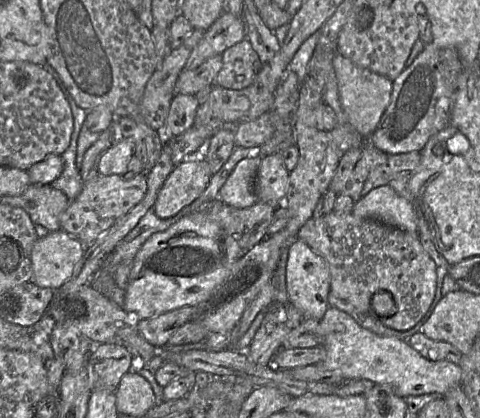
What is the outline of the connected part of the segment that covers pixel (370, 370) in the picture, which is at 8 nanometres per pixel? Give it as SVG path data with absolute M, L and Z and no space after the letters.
M329 306L324 317L319 322L318 333L326 351L325 359L316 364L322 364L324 368L337 373L347 379L368 380L375 385L389 387L396 395L406 398L424 394L438 394L444 396L451 388L461 386L462 370L449 361L431 361L424 358L414 350L407 341L395 337L377 335L361 326L343 311Z

